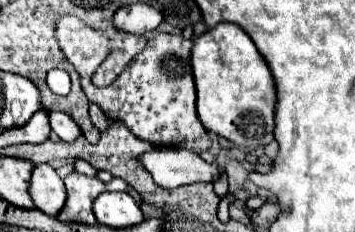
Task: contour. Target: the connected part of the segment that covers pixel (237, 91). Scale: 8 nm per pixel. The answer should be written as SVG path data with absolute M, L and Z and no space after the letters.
M221 22L197 36L191 48L191 70L197 88L197 114L209 132L251 148L265 146L273 140L273 76L241 26Z

